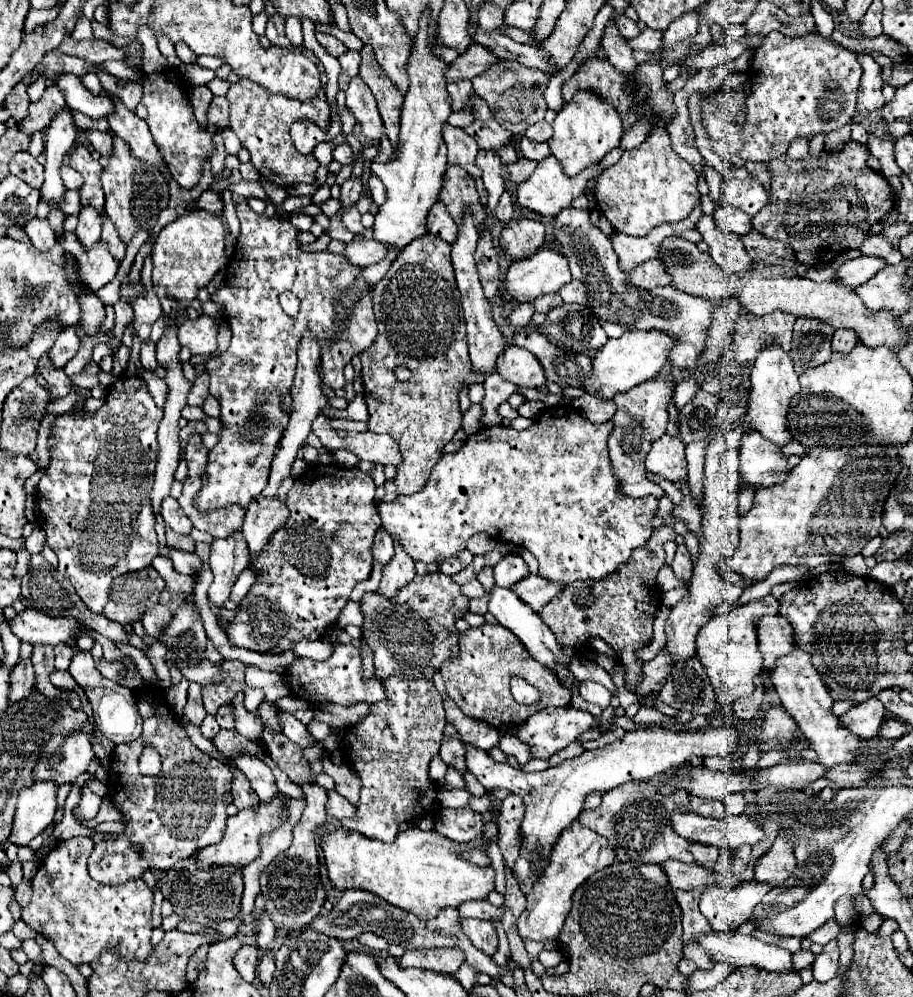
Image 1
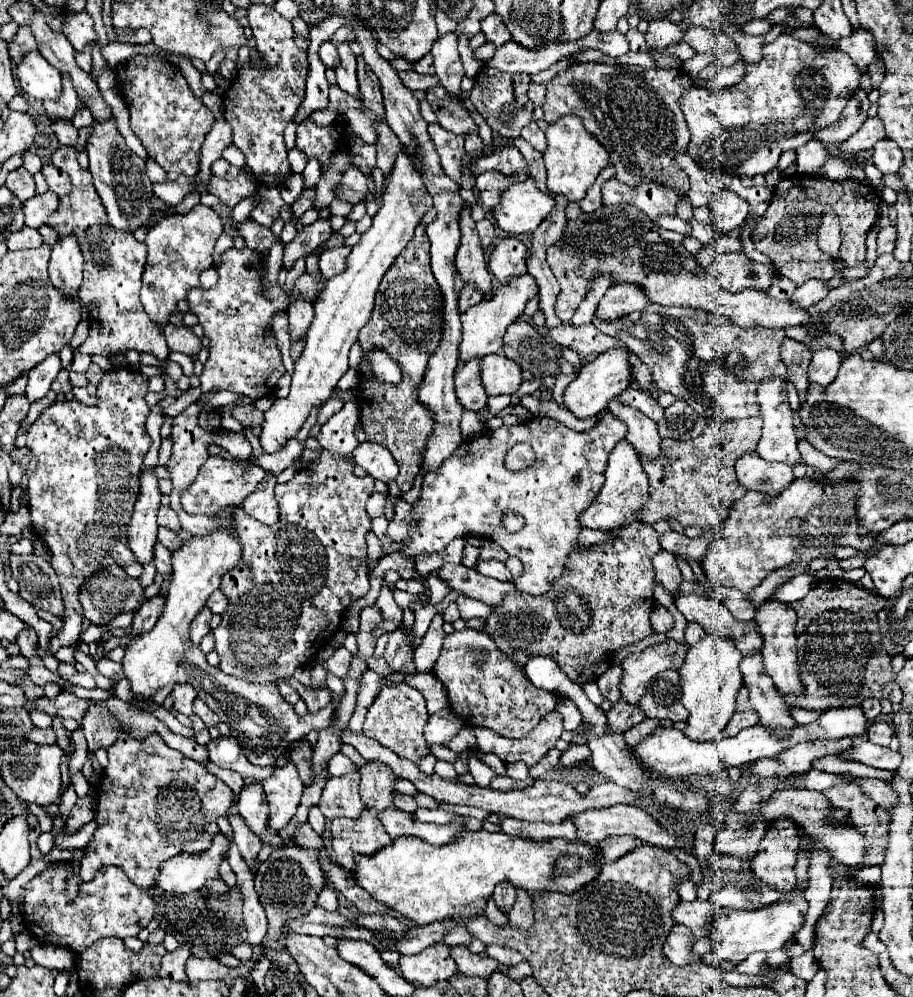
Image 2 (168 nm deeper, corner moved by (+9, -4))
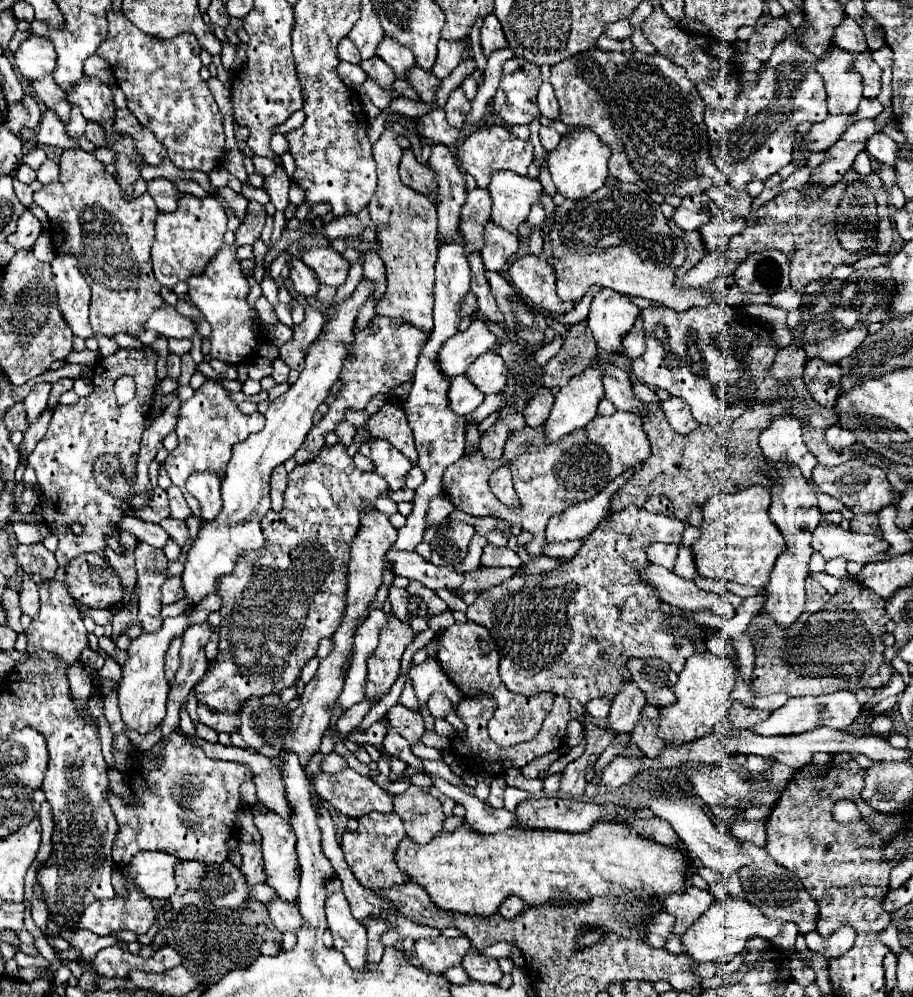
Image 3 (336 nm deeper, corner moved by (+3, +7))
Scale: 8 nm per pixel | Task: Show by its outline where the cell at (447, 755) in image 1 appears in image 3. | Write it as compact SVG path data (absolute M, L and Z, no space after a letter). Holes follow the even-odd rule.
M433 694L429 698L427 706L429 706L433 718L445 718L449 712L455 712L455 704L447 696L443 696L443 694Z

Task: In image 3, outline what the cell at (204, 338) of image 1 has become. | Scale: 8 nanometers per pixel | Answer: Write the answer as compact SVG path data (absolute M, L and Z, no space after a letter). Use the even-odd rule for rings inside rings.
M163 304L153 312L153 316L145 324L147 330L155 330L165 338L187 338L191 340L195 334L195 324L181 316L173 306Z

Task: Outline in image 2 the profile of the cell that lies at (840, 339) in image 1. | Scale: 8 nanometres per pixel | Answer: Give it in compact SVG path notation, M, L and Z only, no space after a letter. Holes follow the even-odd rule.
M823 347L819 351L813 351L813 359L807 369L809 383L817 383L821 387L827 387L837 377L837 371L841 367L841 355L829 347Z

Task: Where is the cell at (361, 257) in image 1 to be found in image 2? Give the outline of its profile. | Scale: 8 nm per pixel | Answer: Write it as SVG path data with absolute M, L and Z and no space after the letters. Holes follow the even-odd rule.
M345 245L325 249L323 255L319 257L319 269L321 269L321 275L323 275L325 279L331 279L331 277L339 275L341 271L345 271L347 257L349 257L349 247L345 247Z

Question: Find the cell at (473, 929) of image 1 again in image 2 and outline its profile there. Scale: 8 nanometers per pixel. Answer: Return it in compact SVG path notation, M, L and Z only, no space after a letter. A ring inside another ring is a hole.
M465 945L451 947L451 955L457 963L459 973L467 975L467 977L489 979L499 969L499 963L495 959L491 959L489 955L475 955Z

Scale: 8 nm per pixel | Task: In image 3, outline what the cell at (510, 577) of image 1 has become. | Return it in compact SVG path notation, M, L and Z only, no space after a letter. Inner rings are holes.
M487 544L483 548L483 556L481 556L481 566L485 568L517 568L521 564L517 552L509 550L507 546L497 548L493 544Z

